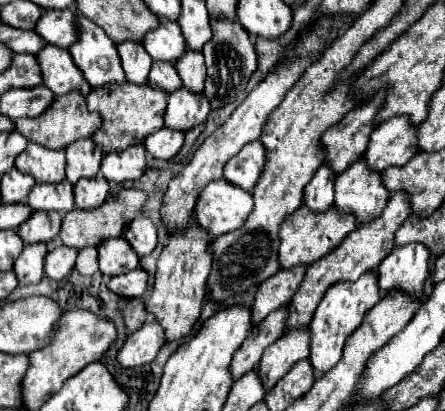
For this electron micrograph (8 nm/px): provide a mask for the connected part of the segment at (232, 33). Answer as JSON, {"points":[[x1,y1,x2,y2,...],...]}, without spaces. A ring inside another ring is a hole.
{"points":[[211,20,211,28,213,28,213,40,203,48,203,56,207,64,207,80,205,80,203,94,209,100,211,108,223,108,231,98,235,98,237,92,241,94,245,92,251,74,257,70,257,54,249,32,245,32,241,24,237,22,229,24,227,20,221,22]]}

